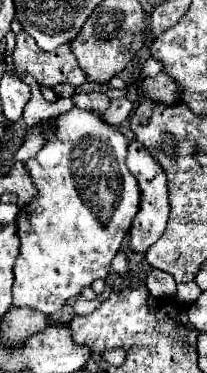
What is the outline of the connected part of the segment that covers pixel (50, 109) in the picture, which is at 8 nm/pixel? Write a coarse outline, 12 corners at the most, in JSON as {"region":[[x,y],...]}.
{"region":[[32,76],[22,81],[31,89],[24,107],[26,132],[42,120],[74,108],[72,98],[50,104]]}

